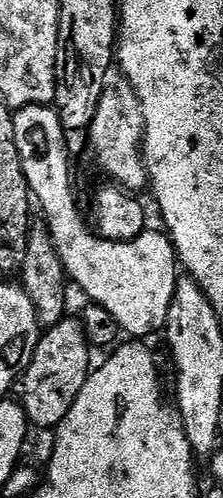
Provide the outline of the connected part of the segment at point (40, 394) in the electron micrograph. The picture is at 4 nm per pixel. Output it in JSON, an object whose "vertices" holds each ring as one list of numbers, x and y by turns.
{"vertices":[[62,319,41,335,38,346,32,352,30,366,18,384,18,403,33,429,59,429,60,423,70,414,70,406,74,406,74,398,78,398,88,380,93,367,92,355,94,352,84,333,83,319]]}

